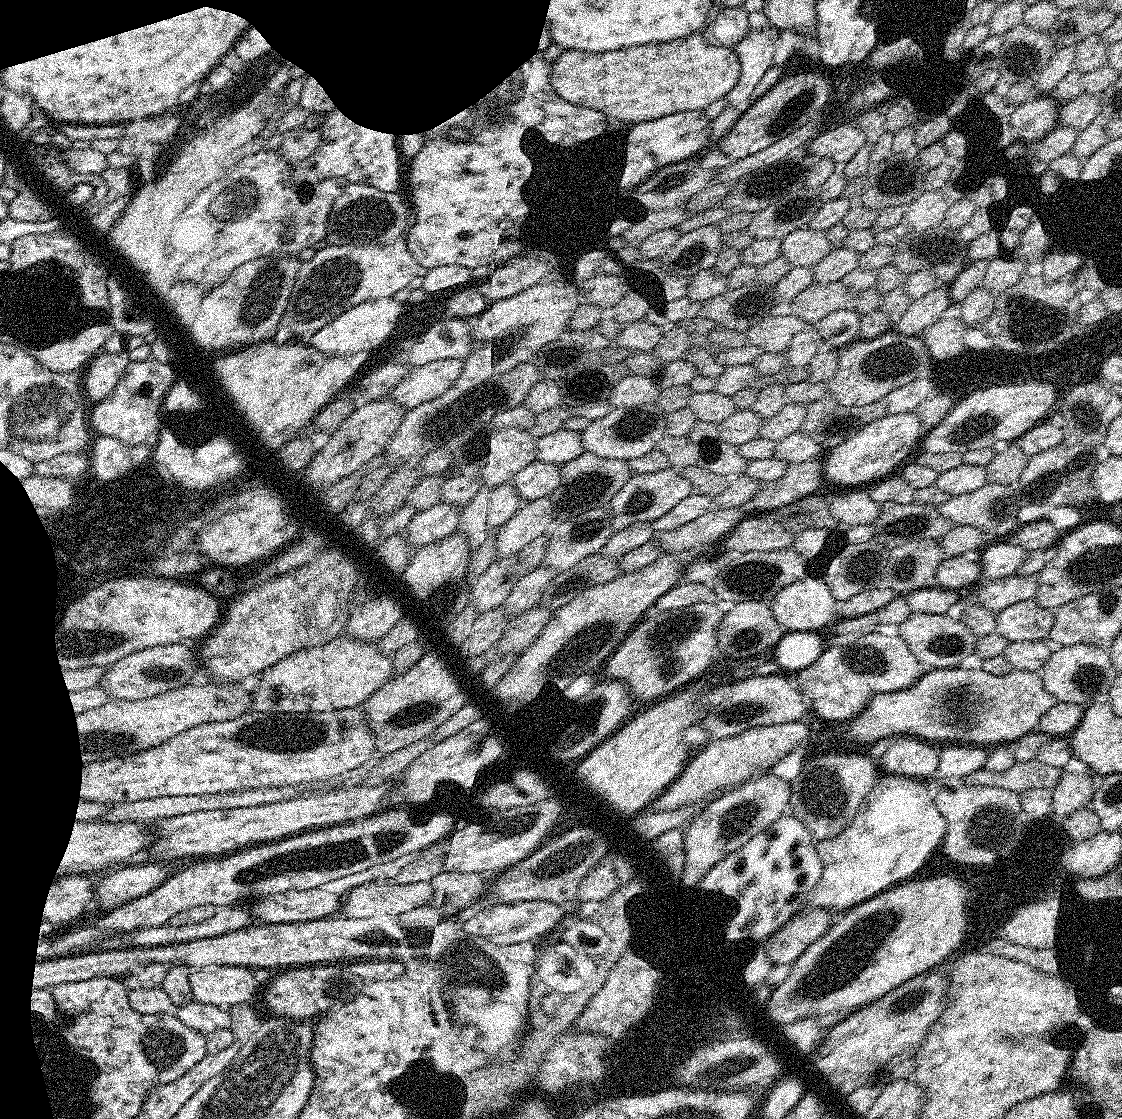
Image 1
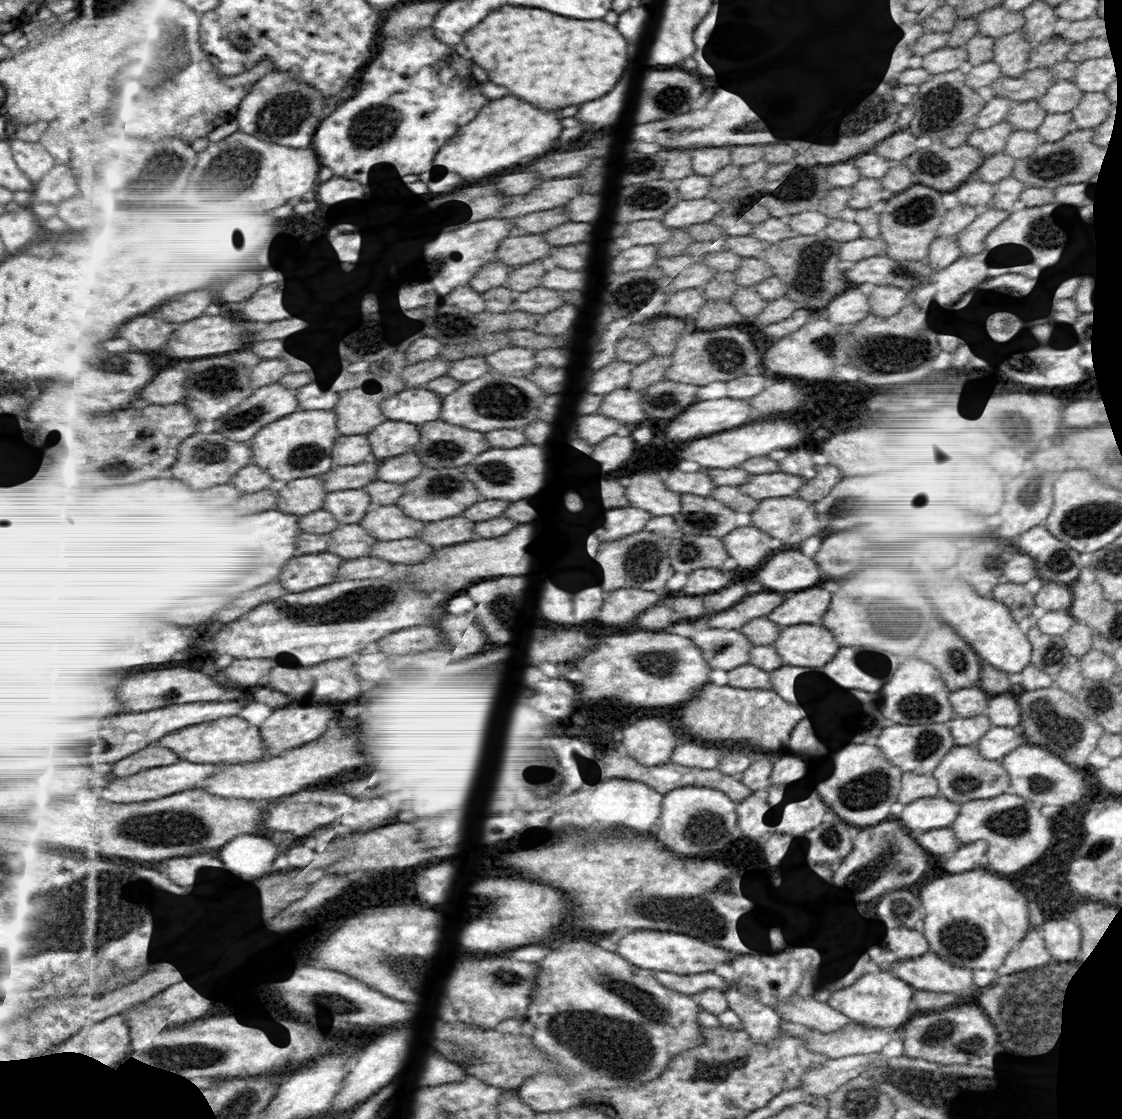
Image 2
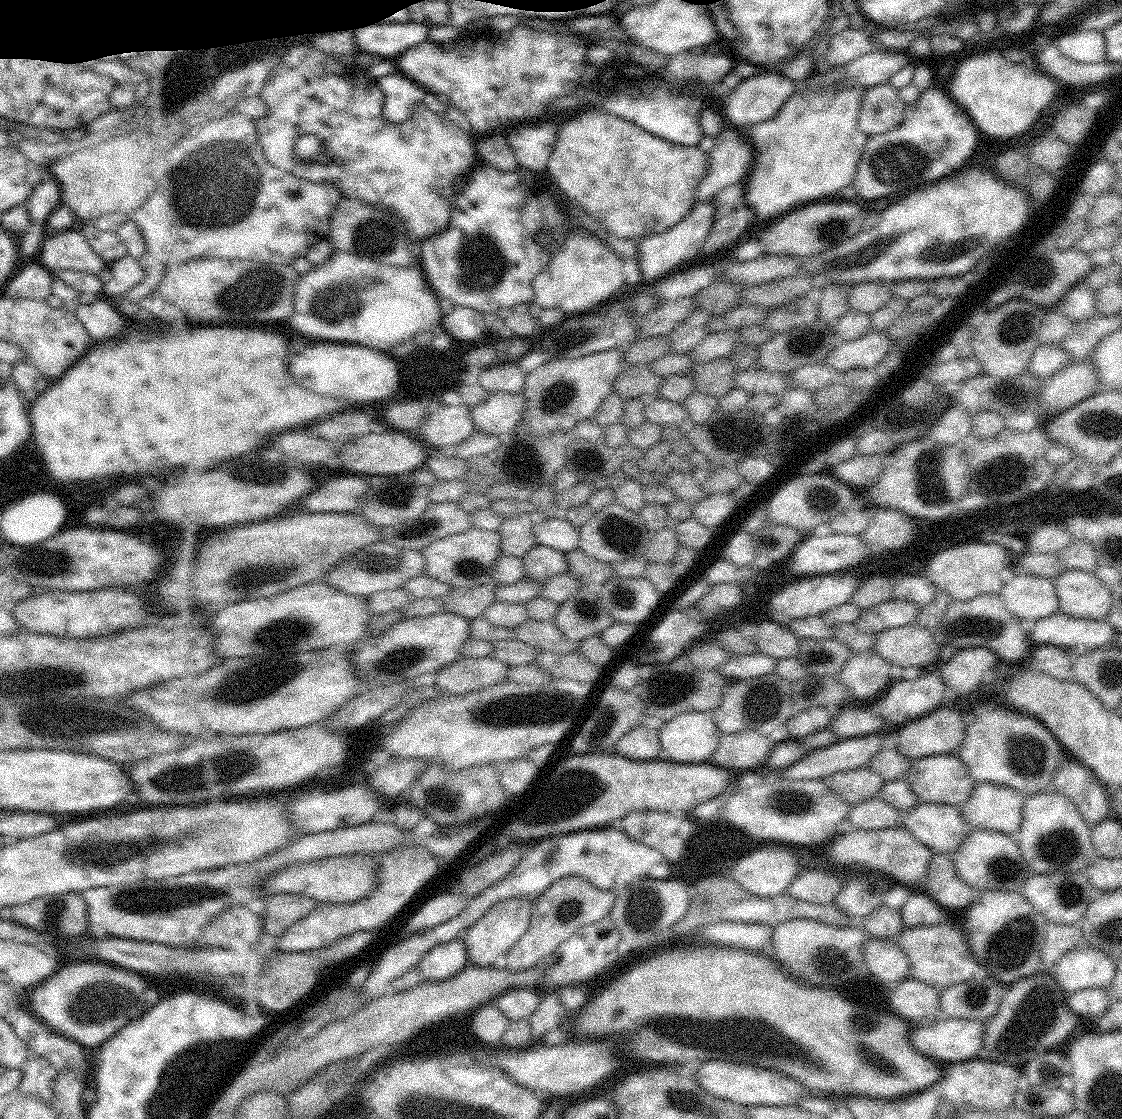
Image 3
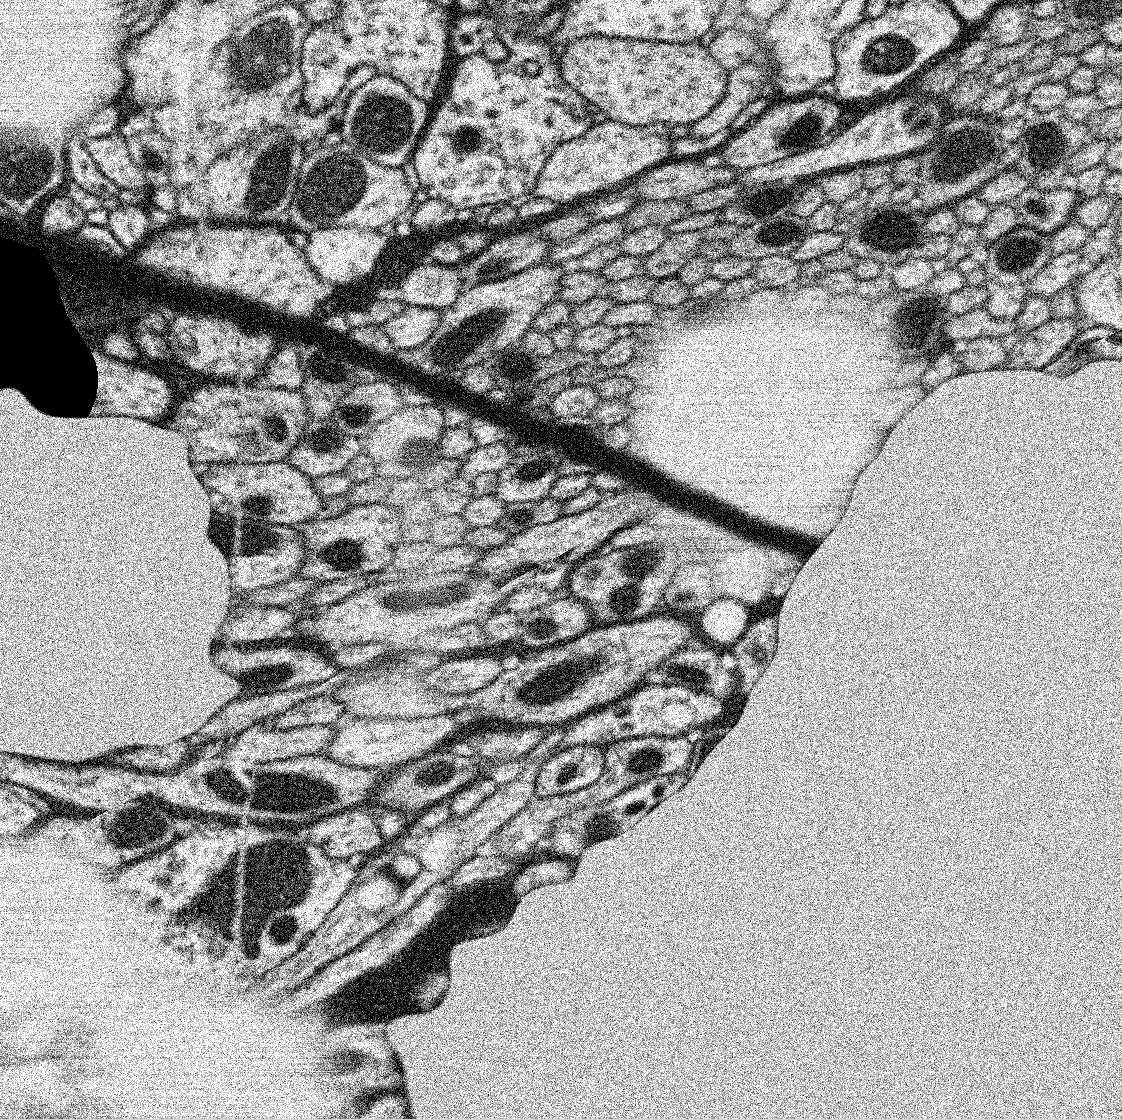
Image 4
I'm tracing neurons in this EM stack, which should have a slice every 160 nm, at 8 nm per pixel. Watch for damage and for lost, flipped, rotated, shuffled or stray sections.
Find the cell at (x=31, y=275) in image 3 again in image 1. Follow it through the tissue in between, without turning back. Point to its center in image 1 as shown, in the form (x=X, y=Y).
(x=105, y=371)

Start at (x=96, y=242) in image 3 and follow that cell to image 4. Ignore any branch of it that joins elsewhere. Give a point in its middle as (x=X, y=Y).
(x=151, y=153)

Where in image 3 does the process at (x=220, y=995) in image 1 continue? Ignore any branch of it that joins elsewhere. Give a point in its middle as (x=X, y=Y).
(x=25, y=965)

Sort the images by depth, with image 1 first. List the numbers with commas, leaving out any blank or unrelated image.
1, 4, 2, 3

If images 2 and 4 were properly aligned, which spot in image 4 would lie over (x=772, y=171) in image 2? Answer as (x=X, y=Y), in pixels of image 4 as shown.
(x=915, y=189)

